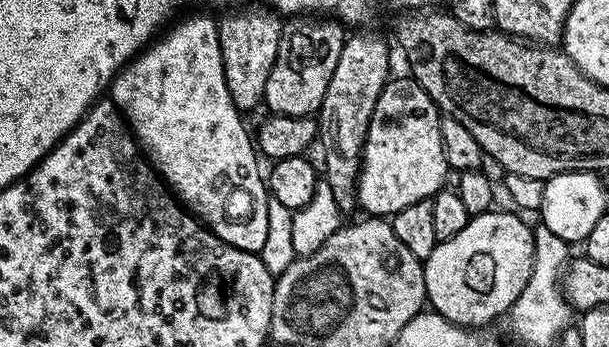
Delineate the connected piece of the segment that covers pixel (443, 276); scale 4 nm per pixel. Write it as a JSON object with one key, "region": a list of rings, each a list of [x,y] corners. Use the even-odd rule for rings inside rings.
{"region":[[[489,211],[487,213],[477,213],[466,223],[466,227],[462,227],[462,231],[458,231],[458,235],[454,235],[454,239],[446,239],[441,241],[434,247],[434,251],[430,251],[430,255],[423,258],[423,267],[425,273],[425,291],[427,293],[427,304],[431,306],[435,312],[442,314],[447,321],[454,322],[455,325],[463,325],[465,327],[488,327],[495,317],[503,318],[505,314],[511,310],[513,303],[518,299],[518,295],[522,295],[522,291],[526,287],[526,283],[532,274],[534,267],[534,259],[536,258],[536,234],[533,226],[527,225],[523,221],[521,214],[516,211],[512,213],[496,213],[497,211]]]}

